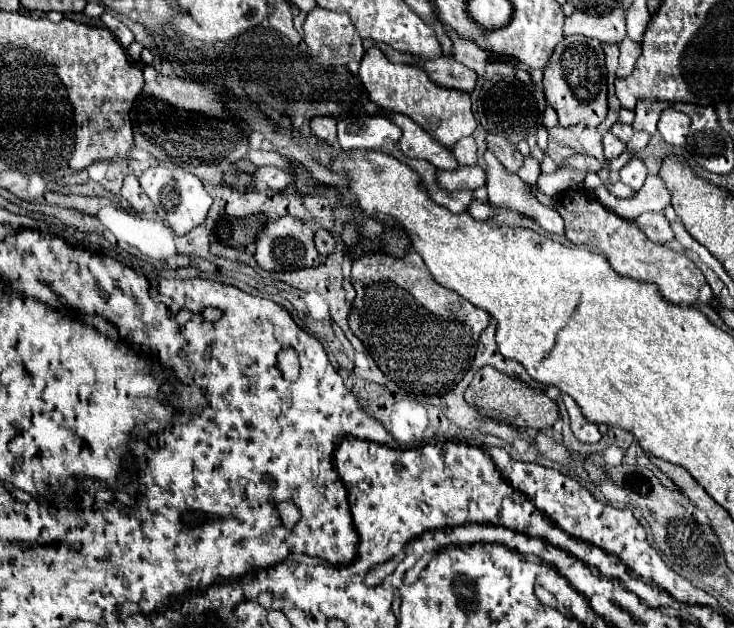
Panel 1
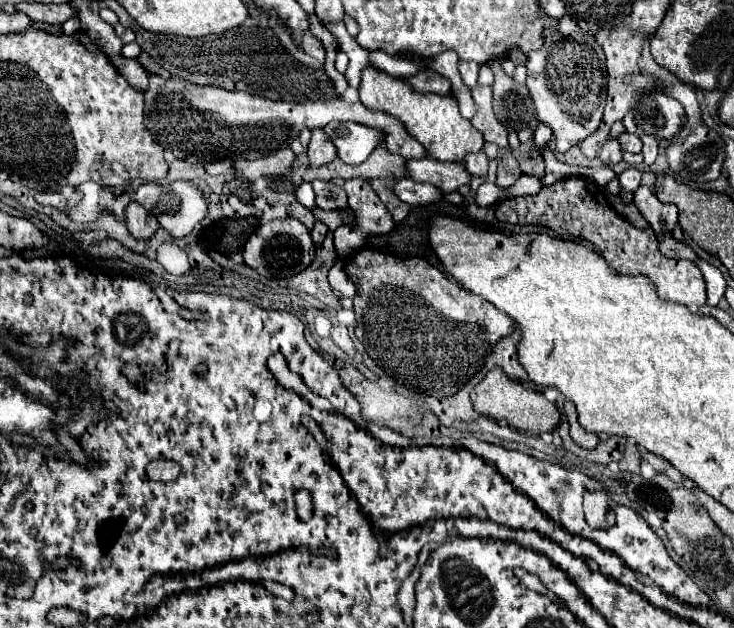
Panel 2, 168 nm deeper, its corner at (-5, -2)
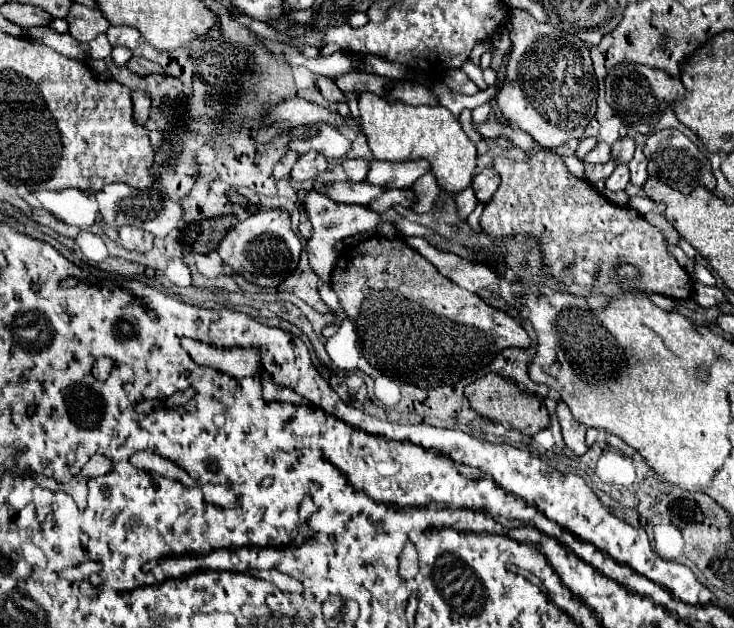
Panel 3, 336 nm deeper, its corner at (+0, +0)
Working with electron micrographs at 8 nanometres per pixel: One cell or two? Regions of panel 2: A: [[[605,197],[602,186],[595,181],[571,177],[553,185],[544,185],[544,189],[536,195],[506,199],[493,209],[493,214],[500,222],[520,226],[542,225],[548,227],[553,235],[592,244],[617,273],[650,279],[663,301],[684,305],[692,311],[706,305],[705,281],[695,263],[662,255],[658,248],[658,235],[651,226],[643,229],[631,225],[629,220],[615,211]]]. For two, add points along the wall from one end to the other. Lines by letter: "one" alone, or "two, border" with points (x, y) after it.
A: one

